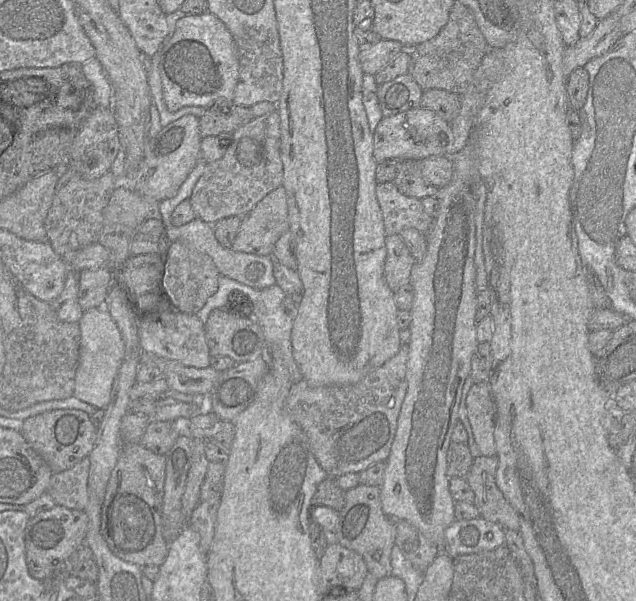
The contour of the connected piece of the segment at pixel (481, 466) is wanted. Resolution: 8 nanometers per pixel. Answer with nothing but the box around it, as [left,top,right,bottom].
[465,455,519,532]

